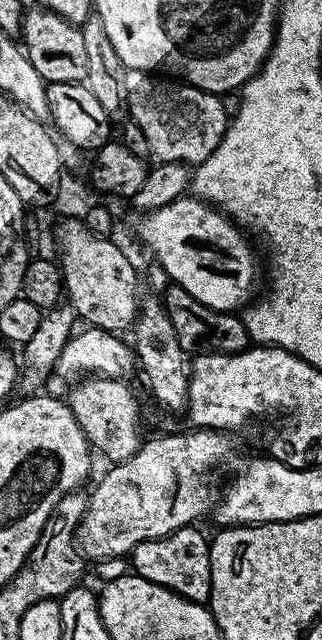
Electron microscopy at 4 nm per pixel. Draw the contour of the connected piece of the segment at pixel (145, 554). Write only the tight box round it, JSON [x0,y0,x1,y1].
[131,526,211,604]

